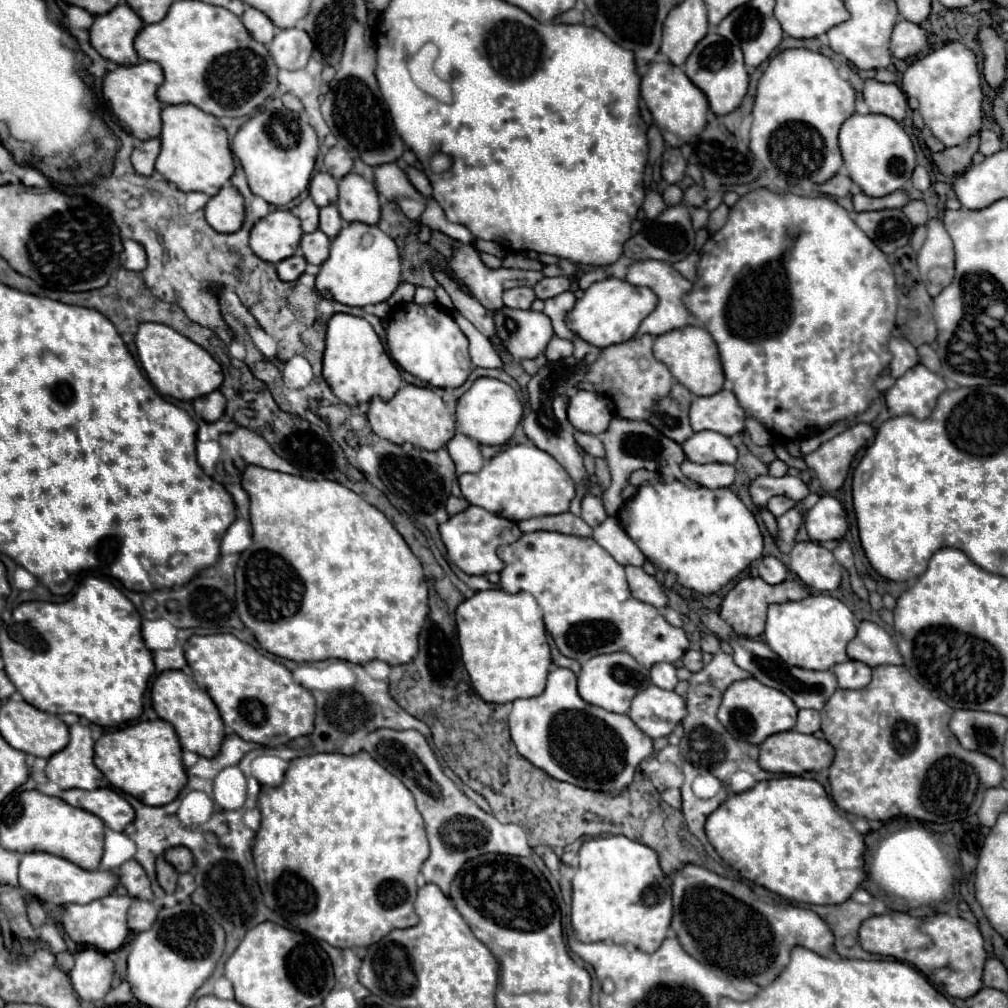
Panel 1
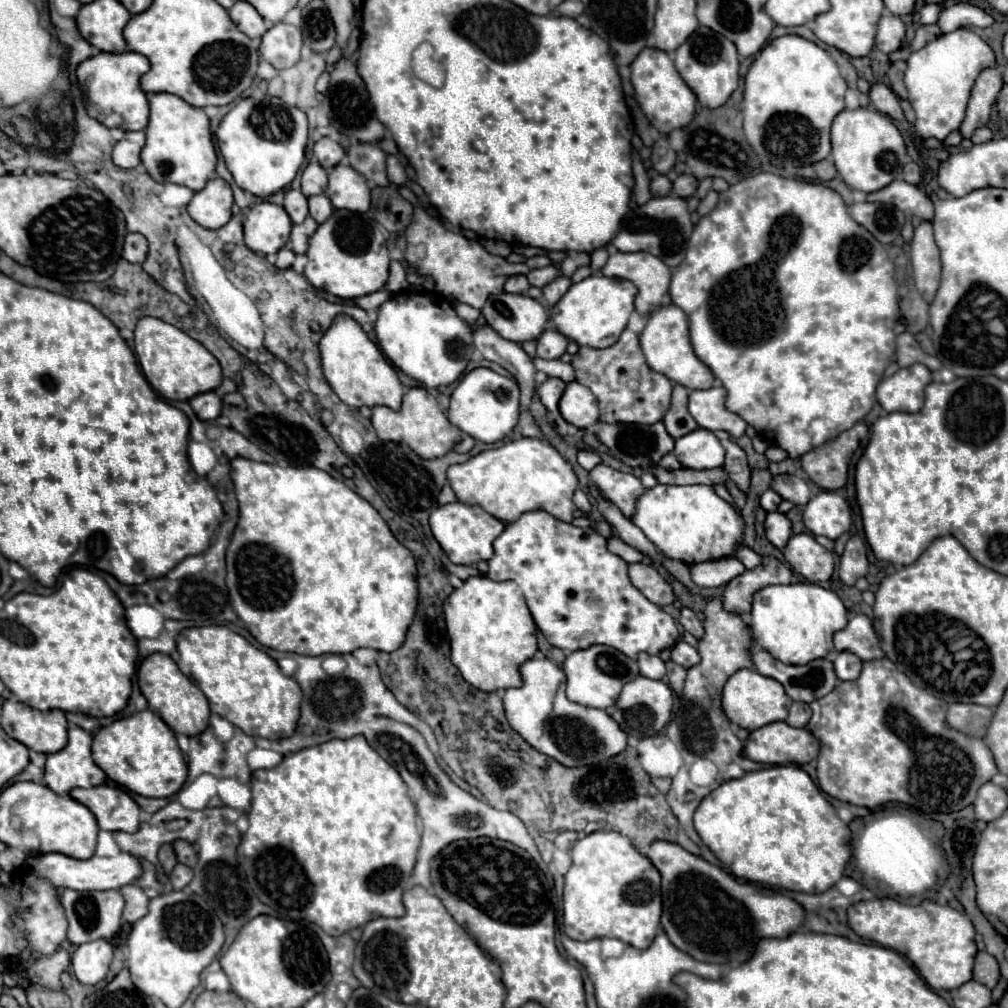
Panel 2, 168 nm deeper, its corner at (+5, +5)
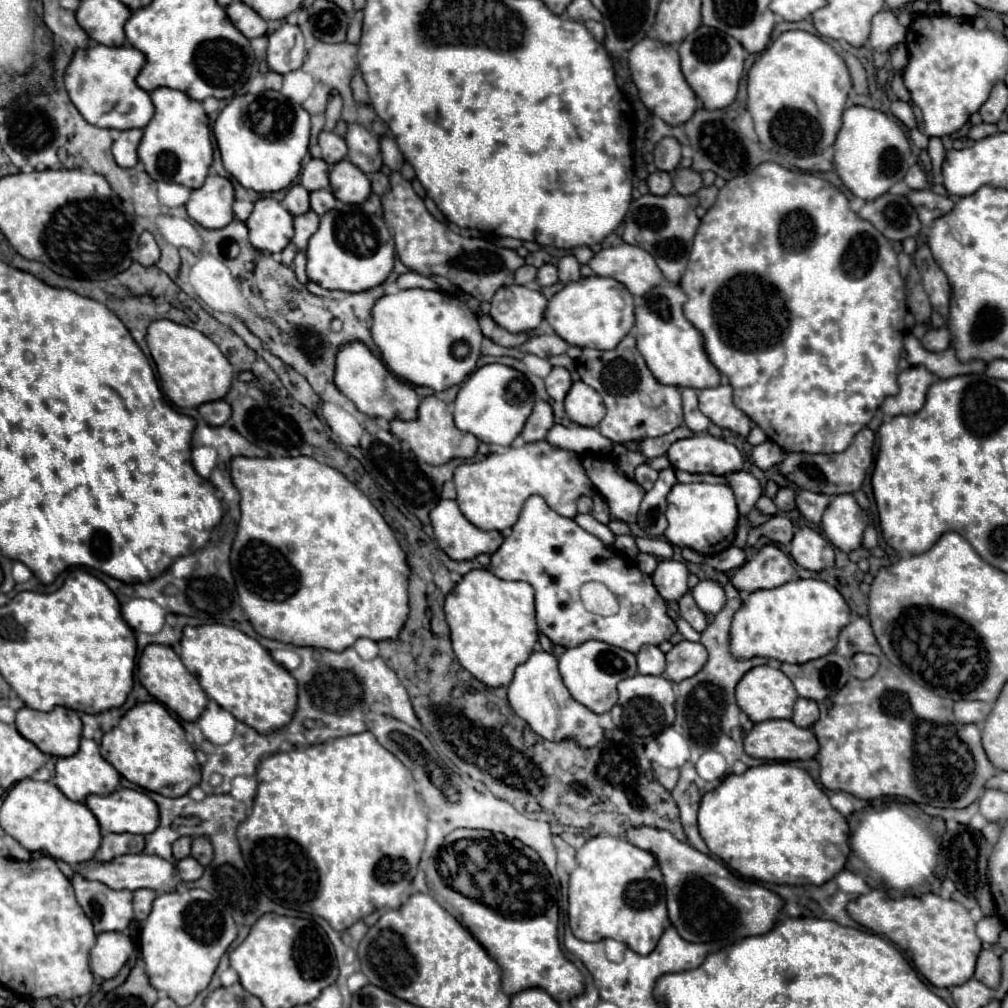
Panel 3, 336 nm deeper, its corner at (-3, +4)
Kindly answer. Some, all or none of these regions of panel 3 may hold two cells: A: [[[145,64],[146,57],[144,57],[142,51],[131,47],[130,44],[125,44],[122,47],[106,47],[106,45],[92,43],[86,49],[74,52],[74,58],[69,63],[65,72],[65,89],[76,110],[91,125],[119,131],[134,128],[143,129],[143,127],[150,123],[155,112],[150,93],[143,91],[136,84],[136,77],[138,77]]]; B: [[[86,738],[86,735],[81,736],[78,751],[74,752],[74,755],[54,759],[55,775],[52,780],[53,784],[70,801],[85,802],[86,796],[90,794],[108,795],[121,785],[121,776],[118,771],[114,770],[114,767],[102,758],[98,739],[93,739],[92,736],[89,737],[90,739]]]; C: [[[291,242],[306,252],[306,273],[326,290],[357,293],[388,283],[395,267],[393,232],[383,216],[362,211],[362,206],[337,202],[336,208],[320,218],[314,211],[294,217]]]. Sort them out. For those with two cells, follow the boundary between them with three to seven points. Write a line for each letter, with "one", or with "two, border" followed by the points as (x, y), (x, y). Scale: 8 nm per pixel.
A: one
B: one
C: two, border (320, 218), (316, 230), (309, 237), (305, 251)

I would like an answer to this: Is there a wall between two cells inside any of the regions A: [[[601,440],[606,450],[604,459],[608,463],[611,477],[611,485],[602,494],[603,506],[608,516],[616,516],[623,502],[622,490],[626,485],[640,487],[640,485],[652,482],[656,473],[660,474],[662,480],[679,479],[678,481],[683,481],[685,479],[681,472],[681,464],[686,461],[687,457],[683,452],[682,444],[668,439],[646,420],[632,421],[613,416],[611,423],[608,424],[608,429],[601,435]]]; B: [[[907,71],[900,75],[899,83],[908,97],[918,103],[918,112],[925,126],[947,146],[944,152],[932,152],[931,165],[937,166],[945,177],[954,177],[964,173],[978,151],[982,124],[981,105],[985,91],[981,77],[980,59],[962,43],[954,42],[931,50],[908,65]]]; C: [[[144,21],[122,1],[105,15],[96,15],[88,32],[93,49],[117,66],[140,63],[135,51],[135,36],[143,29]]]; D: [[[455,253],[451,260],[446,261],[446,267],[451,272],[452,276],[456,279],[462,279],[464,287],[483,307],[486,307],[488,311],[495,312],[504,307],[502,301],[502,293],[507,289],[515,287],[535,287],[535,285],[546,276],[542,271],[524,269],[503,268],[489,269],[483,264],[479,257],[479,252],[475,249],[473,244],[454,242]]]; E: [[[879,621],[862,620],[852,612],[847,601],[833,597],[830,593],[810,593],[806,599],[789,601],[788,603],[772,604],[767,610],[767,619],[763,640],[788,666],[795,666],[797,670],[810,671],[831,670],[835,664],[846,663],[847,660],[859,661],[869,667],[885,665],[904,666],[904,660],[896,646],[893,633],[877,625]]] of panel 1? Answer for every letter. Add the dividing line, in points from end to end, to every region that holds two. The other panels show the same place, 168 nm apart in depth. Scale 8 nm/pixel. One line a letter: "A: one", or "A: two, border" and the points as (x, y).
A: two, border (656, 472), (646, 468), (638, 468), (628, 477), (628, 484)
B: two, border (977, 134), (973, 134), (964, 143), (947, 147)
C: one
D: one
E: two, border (859, 621), (855, 635), (845, 647), (849, 659)

